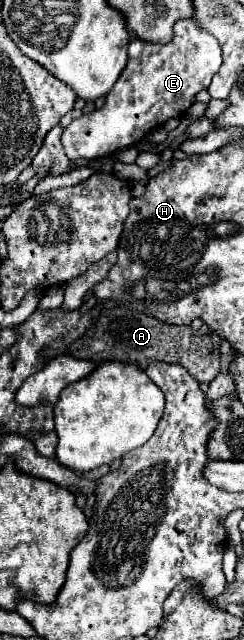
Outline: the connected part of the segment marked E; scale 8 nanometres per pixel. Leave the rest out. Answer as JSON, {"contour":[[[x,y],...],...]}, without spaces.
{"contour":[[[195,20],[175,24],[175,38],[165,46],[149,44],[139,38],[129,42],[129,62],[105,98],[107,102],[91,114],[73,120],[61,134],[61,144],[71,162],[85,158],[111,156],[121,148],[141,142],[153,128],[163,126],[169,118],[181,116],[193,104],[197,92],[211,84],[221,66],[221,46],[213,34],[205,32]]]}

